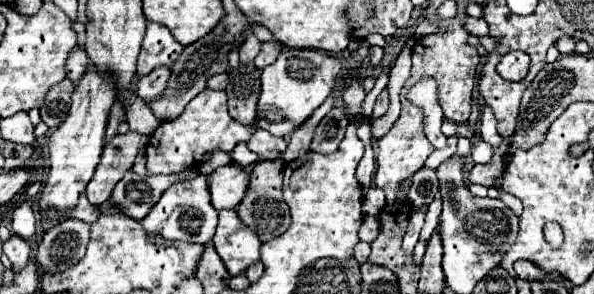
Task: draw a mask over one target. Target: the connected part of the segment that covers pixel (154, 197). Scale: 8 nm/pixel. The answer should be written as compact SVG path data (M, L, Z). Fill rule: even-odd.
M195 168L177 174L155 174L155 176L153 174L139 176L133 170L129 170L113 188L111 198L121 208L121 212L125 212L135 220L141 220L171 184L179 180L191 180L193 176L199 176Z

